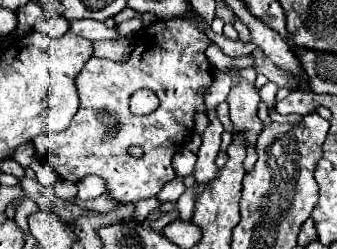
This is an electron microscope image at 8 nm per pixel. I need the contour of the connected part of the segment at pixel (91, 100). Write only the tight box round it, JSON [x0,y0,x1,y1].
[32,17,212,203]

